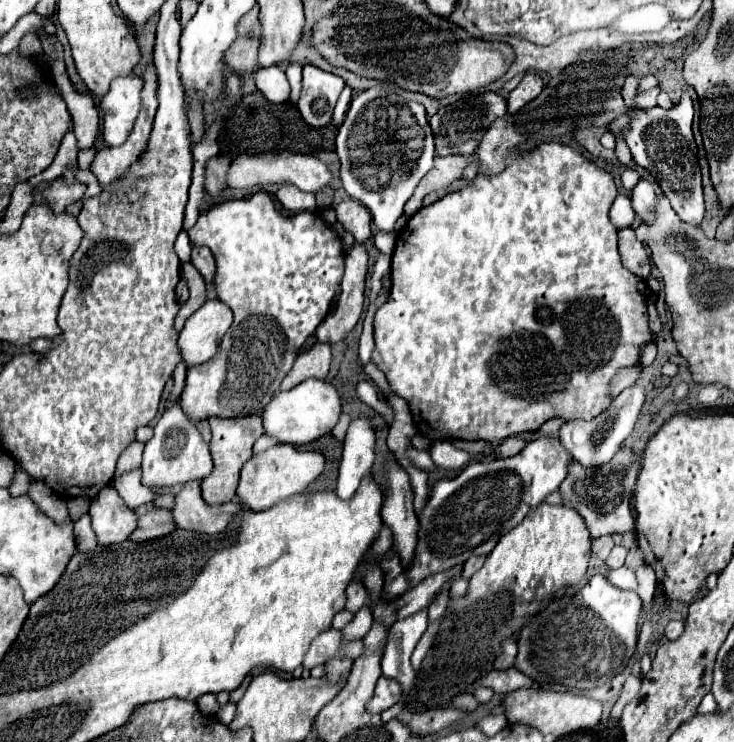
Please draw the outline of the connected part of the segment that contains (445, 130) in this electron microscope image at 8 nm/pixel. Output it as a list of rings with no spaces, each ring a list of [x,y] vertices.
[[[481,93],[481,95],[471,95],[465,99],[459,99],[443,109],[439,109],[431,119],[431,131],[435,137],[435,151],[437,155],[463,155],[471,157],[475,149],[479,147],[479,141],[483,139],[485,131],[495,119],[501,119],[507,115],[507,101],[499,93]]]

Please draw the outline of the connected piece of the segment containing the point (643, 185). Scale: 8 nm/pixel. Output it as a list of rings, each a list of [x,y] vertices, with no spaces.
[[[641,179],[639,185],[633,189],[633,209],[645,223],[653,223],[655,203],[657,203],[655,187],[647,179]]]

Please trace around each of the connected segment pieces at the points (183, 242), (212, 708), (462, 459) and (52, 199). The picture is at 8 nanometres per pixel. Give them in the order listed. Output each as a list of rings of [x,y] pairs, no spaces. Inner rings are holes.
[[[181,231],[181,235],[177,237],[177,241],[175,241],[175,253],[179,255],[179,259],[181,259],[183,263],[189,261],[191,243],[189,243],[189,237],[187,237],[187,231]]]
[[[208,693],[204,695],[197,701],[199,710],[207,715],[214,715],[220,708],[219,703],[216,700],[216,695],[213,693]]]
[[[435,441],[431,459],[437,467],[443,467],[447,471],[463,471],[471,463],[471,455],[463,449],[455,449],[449,441]]]
[[[57,179],[47,191],[45,191],[45,197],[47,197],[47,203],[53,205],[53,209],[57,213],[65,211],[65,207],[77,199],[83,197],[83,189],[85,185],[81,185],[79,181],[75,181],[73,185],[65,183],[65,179]]]

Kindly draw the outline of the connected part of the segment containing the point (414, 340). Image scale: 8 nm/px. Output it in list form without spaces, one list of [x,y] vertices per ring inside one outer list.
[[[541,143],[537,149],[533,151],[527,151],[527,153],[509,153],[505,157],[505,169],[497,175],[483,175],[483,173],[477,173],[477,177],[463,189],[459,191],[453,191],[449,195],[445,195],[443,199],[419,209],[409,221],[407,225],[401,229],[401,233],[397,235],[397,245],[395,245],[395,251],[393,251],[393,263],[391,263],[391,281],[393,281],[393,287],[391,287],[391,293],[389,293],[389,299],[385,305],[381,305],[375,313],[375,349],[371,353],[371,361],[387,375],[387,381],[389,381],[389,387],[395,395],[403,397],[407,403],[409,403],[409,409],[413,413],[413,421],[415,421],[415,427],[417,427],[417,433],[423,435],[423,437],[429,437],[431,441],[433,439],[487,439],[487,441],[501,441],[509,435],[517,435],[517,433],[527,433],[527,431],[535,431],[539,429],[545,421],[553,419],[553,417],[563,417],[563,419],[593,419],[595,415],[599,415],[603,409],[609,407],[611,403],[611,397],[609,397],[609,381],[611,377],[621,369],[621,367],[627,367],[627,365],[637,365],[639,363],[639,351],[645,343],[656,342],[659,337],[659,331],[661,331],[661,321],[659,321],[659,315],[656,309],[657,294],[647,287],[647,283],[633,275],[631,271],[627,271],[623,265],[621,265],[621,259],[619,259],[619,251],[617,251],[617,229],[611,225],[609,221],[609,209],[617,197],[619,189],[613,181],[613,177],[597,167],[595,163],[591,163],[589,159],[583,159],[583,155],[579,155],[579,151],[575,151],[573,147],[567,147],[567,145],[559,145],[559,143]]]

